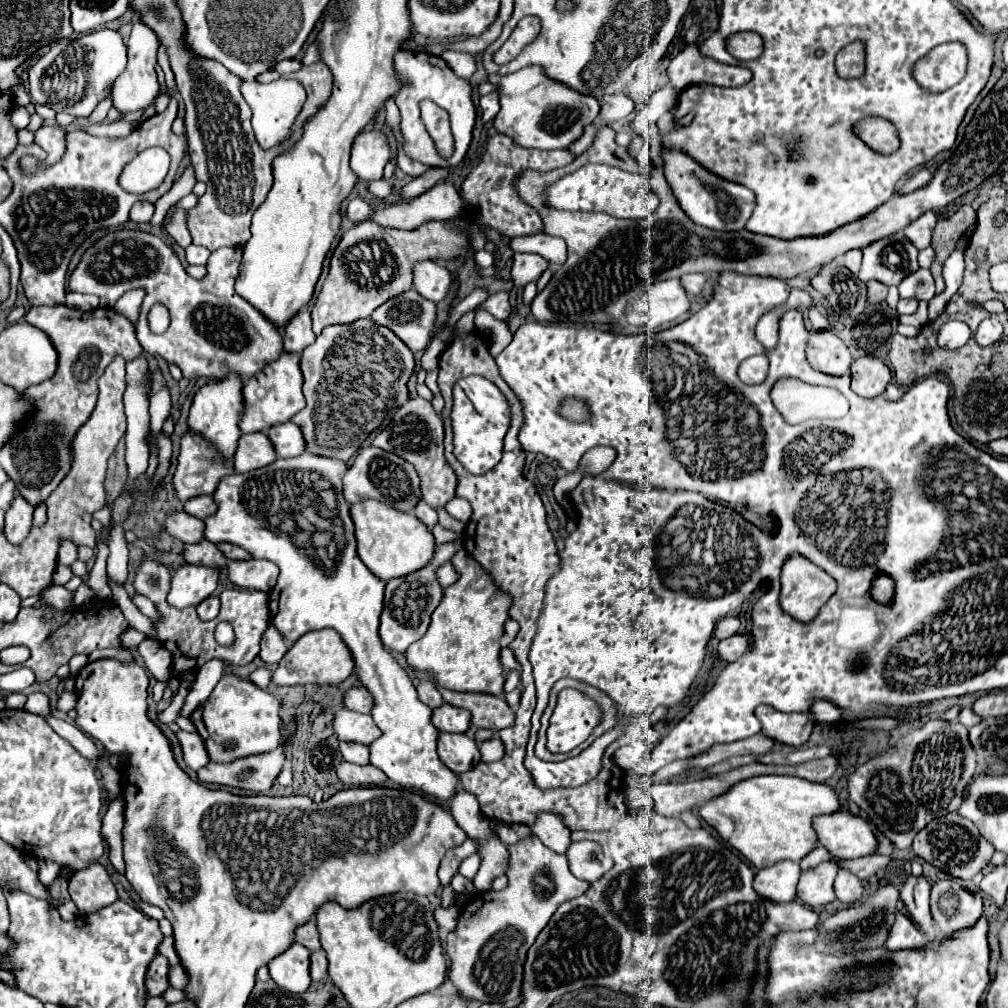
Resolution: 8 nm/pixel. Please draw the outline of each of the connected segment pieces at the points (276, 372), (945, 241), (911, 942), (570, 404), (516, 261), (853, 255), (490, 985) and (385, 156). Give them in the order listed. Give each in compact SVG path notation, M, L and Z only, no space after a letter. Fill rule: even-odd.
M287 352L281 354L279 360L267 364L263 372L255 374L249 378L243 386L243 396L245 396L245 414L239 424L243 434L251 432L265 432L275 424L289 422L291 416L301 412L305 408L305 396L301 392L303 386L303 374L299 370L299 356L291 356Z
M959 210L953 216L937 222L937 226L933 230L933 244L931 244L935 248L935 252L937 252L937 258L931 264L931 272L933 272L935 282L937 282L937 294L941 294L943 288L945 288L945 282L943 282L943 276L941 276L943 260L953 252L953 246L955 246L957 238L973 222L975 222L975 216L971 216L971 210Z
M897 912L897 920L887 938L887 948L891 952L897 952L897 950L925 948L925 944L927 944L927 940L925 940L923 932L919 932L919 928L915 928L915 924L907 916Z
M576 398L563 400L560 412L562 416L567 416L569 420L585 420L585 418L587 418L585 402Z
M513 254L511 278L517 288L523 288L529 282L537 282L537 278L543 274L547 266L549 262L539 254Z
M859 250L847 252L847 256L843 256L843 264L845 264L845 268L849 268L853 274L857 274L859 268L861 268L861 252L859 252Z
M535 836L509 846L509 852L509 886L501 892L473 894L461 912L457 930L449 932L445 938L445 954L451 960L449 978L457 986L459 994L477 1002L521 1000L523 964L527 960L527 950L531 948L539 932L545 928L549 918L555 914L559 904L573 900L589 888L587 882L571 874L565 854L549 850L541 844L541 840L535 840ZM535 844L539 844L539 854L531 856L531 852L535 852ZM521 866L525 870L525 884L521 884ZM529 866L533 872L529 870ZM529 874L533 874L533 884L527 880Z
M369 130L355 138L351 150L351 168L361 180L383 178L383 168L391 158L389 140L381 130Z

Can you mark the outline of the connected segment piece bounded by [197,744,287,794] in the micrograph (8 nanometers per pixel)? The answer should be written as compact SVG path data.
M281 744L271 752L237 758L227 764L209 762L197 772L197 776L199 782L235 786L235 788L251 790L255 794L263 794L271 788L277 774L281 772L287 758L285 752L287 752L285 744Z

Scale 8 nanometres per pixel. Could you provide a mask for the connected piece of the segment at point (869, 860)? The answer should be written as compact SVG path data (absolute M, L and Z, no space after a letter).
M875 854L875 856L867 856L863 860L849 860L849 862L843 862L843 860L833 860L839 868L843 870L849 870L853 872L859 880L867 880L869 876L877 874L879 870L887 868L887 864L891 862L889 856L881 856L881 854Z

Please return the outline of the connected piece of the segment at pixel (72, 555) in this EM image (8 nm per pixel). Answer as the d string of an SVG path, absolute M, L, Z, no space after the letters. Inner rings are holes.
M71 540L59 542L59 564L73 564L77 560L77 546Z

